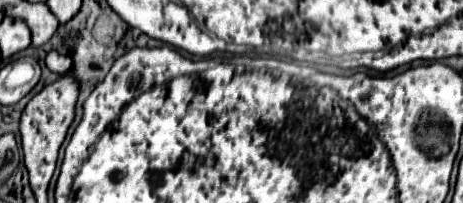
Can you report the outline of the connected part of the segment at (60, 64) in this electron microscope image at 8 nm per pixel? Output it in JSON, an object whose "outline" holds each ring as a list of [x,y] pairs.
{"outline":[[[49,51],[45,63],[57,75],[63,75],[63,73],[67,73],[71,69],[71,57],[69,55],[63,55],[59,51]]]}

